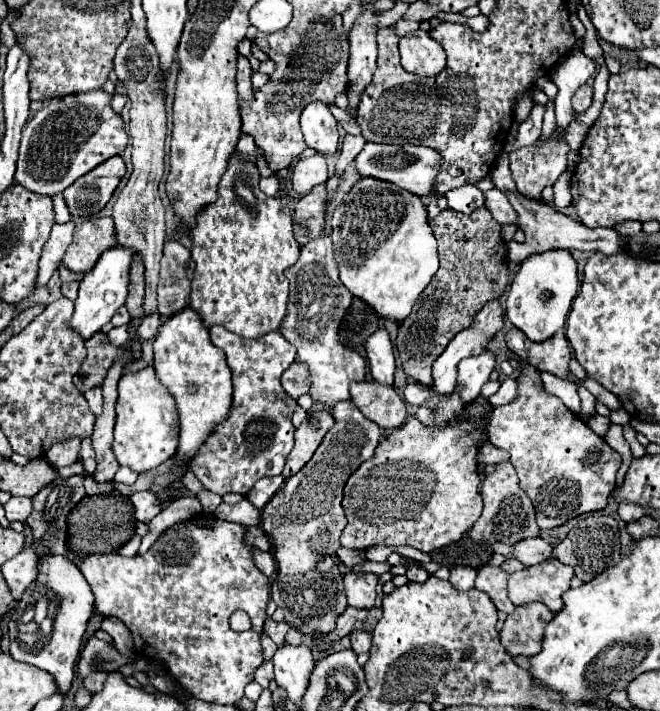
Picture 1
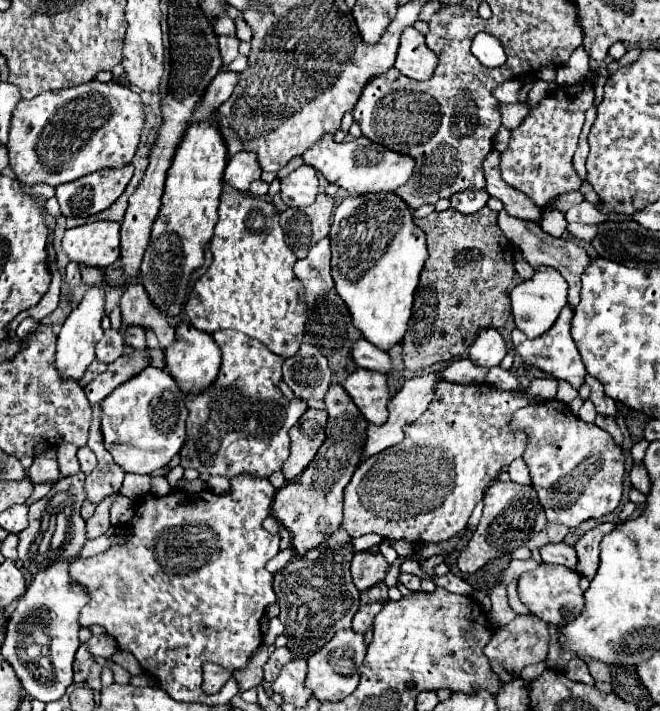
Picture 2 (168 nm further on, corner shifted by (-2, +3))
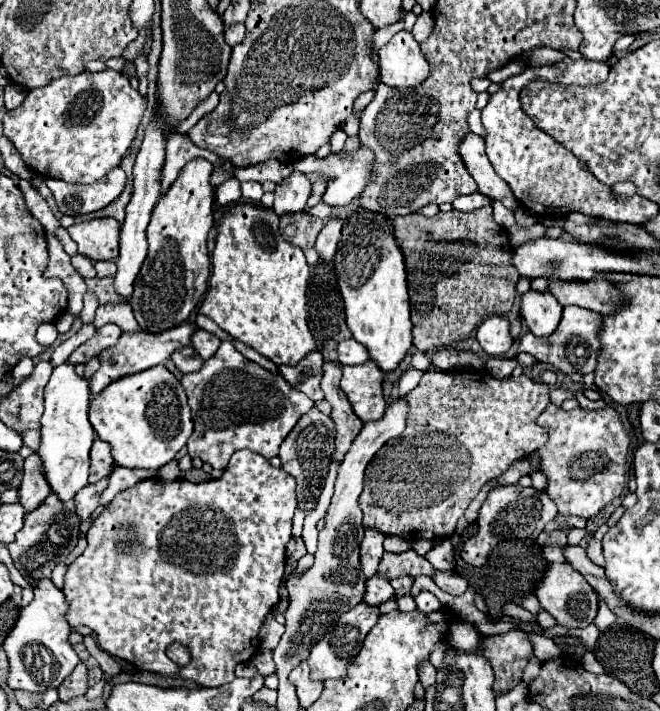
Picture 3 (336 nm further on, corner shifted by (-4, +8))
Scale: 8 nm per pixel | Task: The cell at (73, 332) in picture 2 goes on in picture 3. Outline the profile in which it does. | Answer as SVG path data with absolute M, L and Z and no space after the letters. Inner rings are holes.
M65 360L53 368L53 374L45 386L45 412L41 418L41 448L39 456L43 460L45 478L53 492L59 494L63 502L71 500L85 484L89 476L89 450L95 438L95 430L89 422L89 380L75 372L77 364Z

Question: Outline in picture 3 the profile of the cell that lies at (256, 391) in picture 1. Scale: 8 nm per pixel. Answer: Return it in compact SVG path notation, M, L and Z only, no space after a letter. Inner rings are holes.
M221 342L219 350L203 364L199 372L185 374L181 384L187 392L195 430L187 442L189 456L201 458L213 468L227 468L229 458L247 448L273 458L281 442L293 430L295 422L313 408L311 398L289 386L283 376L271 374L259 364L247 360L231 342Z

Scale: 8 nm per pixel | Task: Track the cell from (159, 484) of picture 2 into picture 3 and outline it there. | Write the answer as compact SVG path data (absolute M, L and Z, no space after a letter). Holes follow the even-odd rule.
M173 460L173 462L167 464L165 468L161 468L161 470L159 470L159 478L161 478L163 482L173 482L173 480L177 480L177 478L179 478L177 460Z

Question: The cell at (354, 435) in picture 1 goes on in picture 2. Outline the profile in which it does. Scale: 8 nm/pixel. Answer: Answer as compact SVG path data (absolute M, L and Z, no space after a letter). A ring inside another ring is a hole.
M331 383L331 387L325 393L325 407L329 413L325 441L307 467L305 475L301 479L291 481L283 485L273 501L273 517L279 519L283 527L289 529L293 535L293 549L297 557L303 557L309 549L317 549L325 543L325 539L339 529L343 519L343 489L351 481L351 475L355 471L357 455L361 455L361 447L365 443L365 431L367 421L357 411L355 403L347 395L347 391L339 383Z

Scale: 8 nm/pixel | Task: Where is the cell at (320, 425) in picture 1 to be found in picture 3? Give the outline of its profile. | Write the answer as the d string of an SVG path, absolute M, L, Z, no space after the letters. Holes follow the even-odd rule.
M311 408L307 414L303 414L303 418L299 418L291 434L281 444L281 452L279 452L281 468L297 480L297 502L299 508L305 512L317 506L321 488L325 484L325 476L329 472L331 454L335 450L333 438L335 438L335 426L331 418L325 416L319 408Z

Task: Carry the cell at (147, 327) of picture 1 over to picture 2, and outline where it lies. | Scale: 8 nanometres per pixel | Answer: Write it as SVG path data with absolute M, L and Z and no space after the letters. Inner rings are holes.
M127 327L123 333L123 345L129 345L133 349L145 347L145 331L141 327Z

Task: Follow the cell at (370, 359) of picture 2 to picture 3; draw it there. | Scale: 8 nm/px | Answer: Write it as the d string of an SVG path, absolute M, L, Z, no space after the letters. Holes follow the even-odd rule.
M353 338L339 342L337 352L339 352L341 364L363 364L363 362L371 360L371 356L367 354L367 348L361 346L361 342L355 342Z

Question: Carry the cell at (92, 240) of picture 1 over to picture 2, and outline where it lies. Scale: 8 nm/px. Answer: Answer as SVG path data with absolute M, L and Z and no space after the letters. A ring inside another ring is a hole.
M95 221L67 229L63 235L63 249L71 261L105 269L121 255L119 223Z

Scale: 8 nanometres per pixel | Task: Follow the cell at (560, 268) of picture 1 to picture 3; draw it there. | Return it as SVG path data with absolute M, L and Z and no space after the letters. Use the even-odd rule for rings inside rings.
M529 290L521 296L521 318L535 336L549 336L561 320L559 300L551 292Z

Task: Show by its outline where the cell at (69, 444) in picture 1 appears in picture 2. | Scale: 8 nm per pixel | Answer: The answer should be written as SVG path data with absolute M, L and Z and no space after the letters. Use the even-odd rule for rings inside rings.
M43 451L41 455L35 455L33 465L27 469L27 477L31 483L55 485L61 475L57 471L57 457L53 455L53 451Z

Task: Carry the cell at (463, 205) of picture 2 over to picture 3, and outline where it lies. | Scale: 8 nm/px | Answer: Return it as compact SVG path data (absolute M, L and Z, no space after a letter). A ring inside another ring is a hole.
M475 192L475 194L465 194L463 198L455 198L453 208L461 210L461 212L473 212L473 210L477 210L481 206L487 206L487 204L491 204L491 198Z

